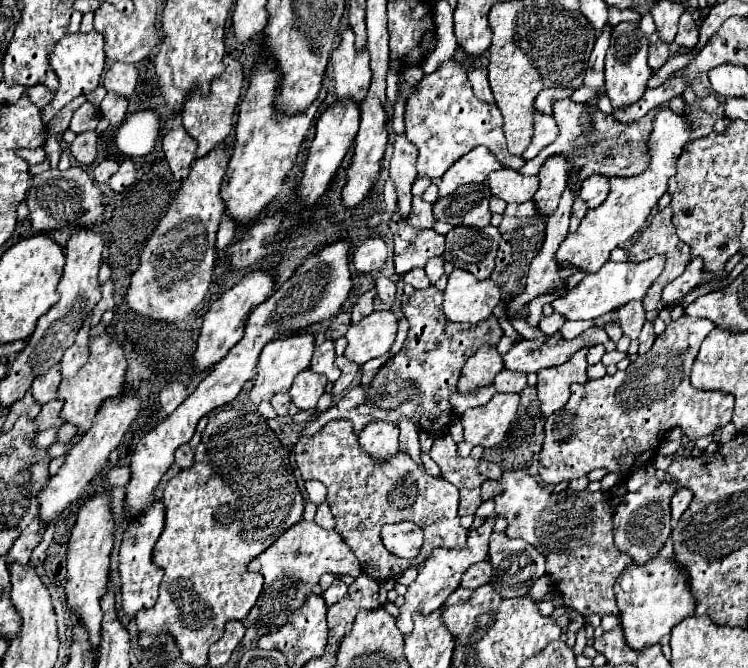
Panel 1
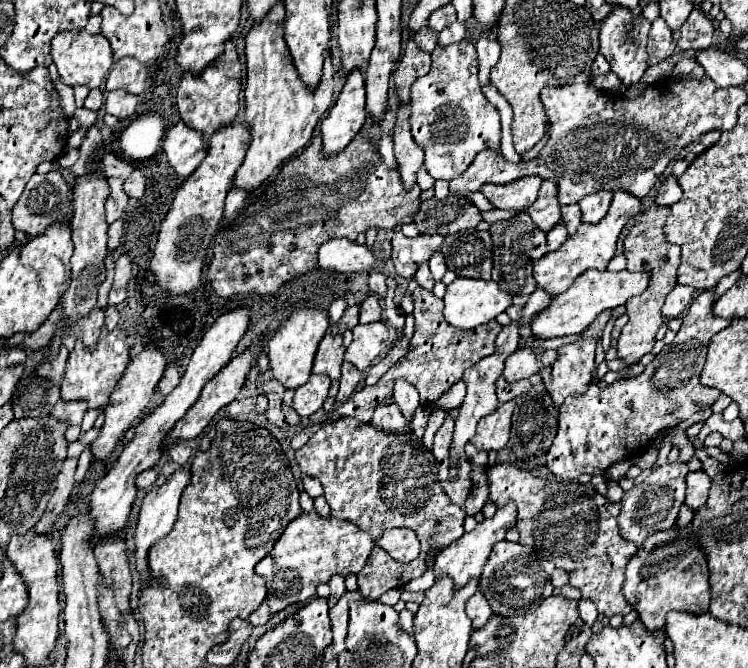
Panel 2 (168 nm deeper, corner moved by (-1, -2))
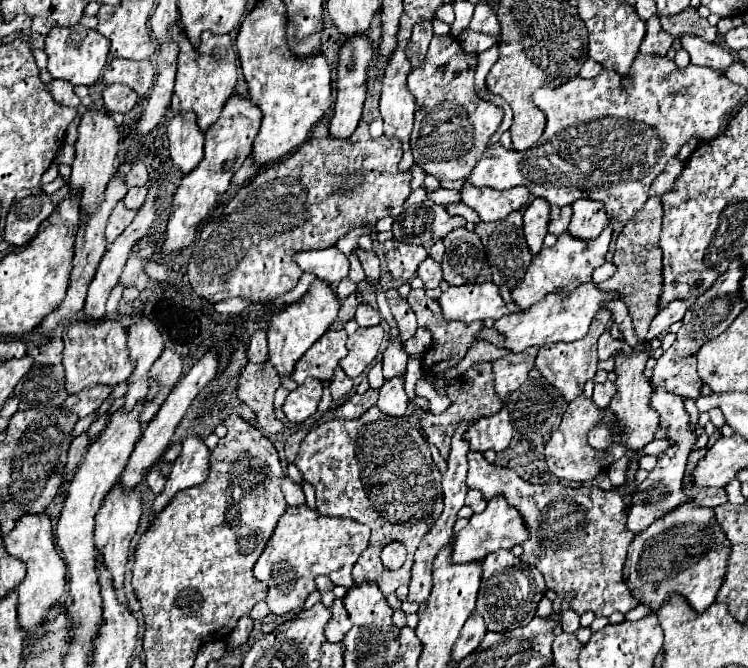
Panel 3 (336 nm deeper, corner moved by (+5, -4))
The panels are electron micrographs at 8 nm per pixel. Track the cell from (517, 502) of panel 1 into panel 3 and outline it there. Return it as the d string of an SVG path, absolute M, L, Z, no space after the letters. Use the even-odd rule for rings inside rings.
M470 451L468 453L468 487L478 489L486 501L490 501L494 495L502 495L512 507L516 507L524 519L524 525L530 533L530 539L522 543L522 561L540 569L544 575L544 581L550 589L556 591L558 597L564 597L566 593L574 591L576 597L570 601L572 609L582 615L584 611L594 611L596 615L612 615L614 611L628 613L638 605L638 601L630 595L630 589L626 587L622 579L622 565L626 559L626 549L634 539L634 533L626 529L626 505L624 499L616 491L602 491L598 487L568 487L562 483L544 483L544 485L532 485L516 475L516 471L500 465L488 463L482 453Z

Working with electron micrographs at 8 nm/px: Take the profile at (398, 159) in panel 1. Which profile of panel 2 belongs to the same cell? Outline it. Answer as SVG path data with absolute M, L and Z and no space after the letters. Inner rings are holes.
M400 105L394 125L394 155L398 159L398 171L406 189L416 185L416 171L424 163L424 151L420 149L420 145L416 145L410 133L410 113L410 105Z

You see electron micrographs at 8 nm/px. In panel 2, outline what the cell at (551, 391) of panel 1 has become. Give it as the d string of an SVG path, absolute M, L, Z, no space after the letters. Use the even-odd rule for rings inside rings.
M604 309L600 313L600 317L596 317L596 321L580 335L578 341L562 345L558 349L558 359L552 365L548 365L540 371L542 381L544 381L544 385L546 385L546 389L548 389L556 407L560 407L566 397L582 395L588 389L588 385L592 381L592 371L594 371L594 351L596 351L596 345L598 345L598 341L602 337L602 331L604 331L606 323L610 321L610 317L612 317L612 309Z

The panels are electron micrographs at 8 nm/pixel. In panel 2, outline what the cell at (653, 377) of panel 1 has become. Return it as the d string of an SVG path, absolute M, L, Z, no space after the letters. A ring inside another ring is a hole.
M702 291L692 301L692 305L684 317L682 329L676 333L674 341L670 345L666 345L662 349L662 353L658 353L654 357L654 361L646 367L646 371L642 375L632 377L628 381L616 381L608 389L600 389L598 385L590 385L590 389L584 395L568 397L564 401L564 405L560 407L560 417L558 417L558 433L554 437L550 451L546 453L546 461L548 461L546 465L556 477L578 479L582 473L602 475L610 465L614 465L616 461L620 461L622 457L628 455L628 449L624 445L646 447L660 429L664 429L666 425L674 423L674 421L688 419L690 415L694 415L698 411L698 405L702 405L702 403L712 405L718 399L720 391L700 385L700 371L706 361L708 341L712 335L716 335L718 331L722 331L730 325L730 319L722 319L712 313L714 301L716 301L714 291Z

